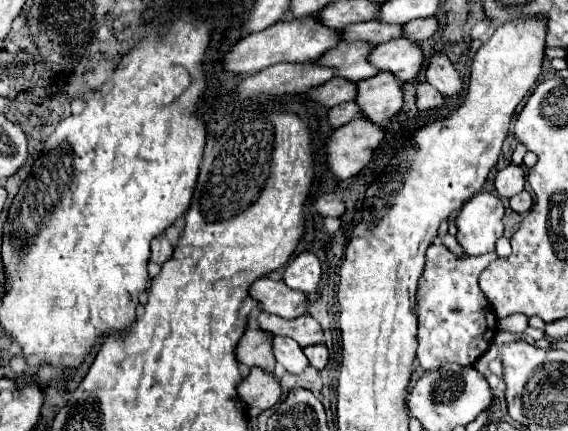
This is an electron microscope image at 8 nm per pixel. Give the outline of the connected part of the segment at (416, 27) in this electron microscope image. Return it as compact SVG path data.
M418 18L406 24L406 38L410 40L426 40L430 36L434 36L434 32L440 28L438 18Z

